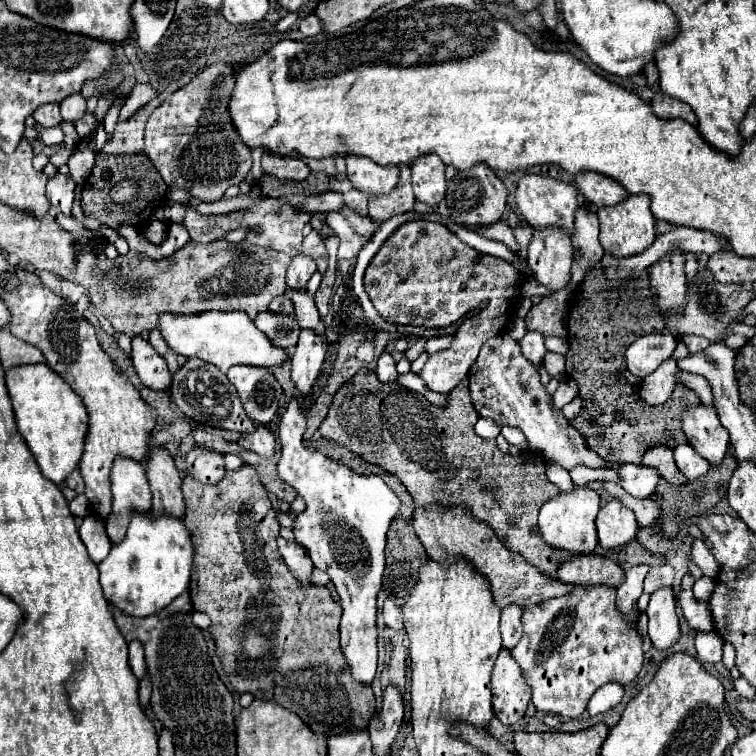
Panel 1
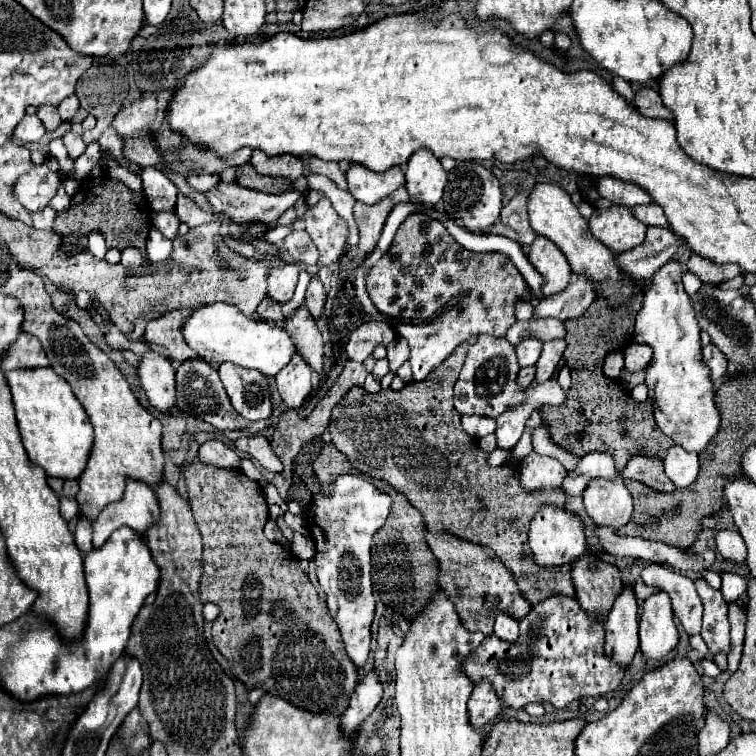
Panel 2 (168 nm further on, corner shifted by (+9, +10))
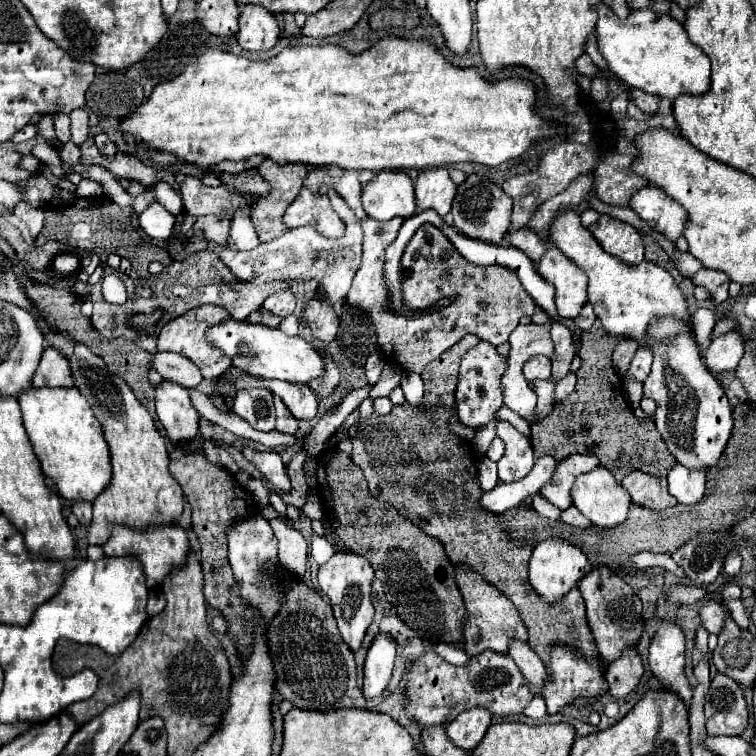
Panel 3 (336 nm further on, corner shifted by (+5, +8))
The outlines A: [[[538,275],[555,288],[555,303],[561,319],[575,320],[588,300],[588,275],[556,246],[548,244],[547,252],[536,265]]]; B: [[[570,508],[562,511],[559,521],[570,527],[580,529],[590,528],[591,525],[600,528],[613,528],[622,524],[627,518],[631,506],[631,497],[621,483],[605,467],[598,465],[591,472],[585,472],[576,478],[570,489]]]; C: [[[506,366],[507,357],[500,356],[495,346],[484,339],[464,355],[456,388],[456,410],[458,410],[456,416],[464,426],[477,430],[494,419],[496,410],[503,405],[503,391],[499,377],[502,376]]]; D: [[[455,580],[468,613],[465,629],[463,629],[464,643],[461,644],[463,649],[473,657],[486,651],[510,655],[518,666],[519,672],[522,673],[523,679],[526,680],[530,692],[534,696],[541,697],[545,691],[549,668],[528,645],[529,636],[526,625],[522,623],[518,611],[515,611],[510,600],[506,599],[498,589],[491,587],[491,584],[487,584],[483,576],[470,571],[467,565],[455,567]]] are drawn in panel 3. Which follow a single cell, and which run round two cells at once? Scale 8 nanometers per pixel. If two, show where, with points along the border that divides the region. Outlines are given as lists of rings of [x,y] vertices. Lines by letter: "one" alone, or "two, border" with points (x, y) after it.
A: one
B: two, border (570, 505), (573, 505), (591, 524)
C: one
D: two, border (527, 643), (514, 641), (508, 648), (509, 654)

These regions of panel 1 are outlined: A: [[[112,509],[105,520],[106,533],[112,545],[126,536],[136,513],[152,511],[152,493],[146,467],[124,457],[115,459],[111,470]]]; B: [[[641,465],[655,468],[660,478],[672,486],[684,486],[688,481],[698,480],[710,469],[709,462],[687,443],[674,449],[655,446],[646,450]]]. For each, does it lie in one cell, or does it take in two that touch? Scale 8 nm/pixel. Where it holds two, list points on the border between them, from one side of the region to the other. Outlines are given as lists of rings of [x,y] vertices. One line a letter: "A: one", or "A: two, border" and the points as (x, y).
A: one
B: two, border (674, 449), (673, 461), (687, 481)

